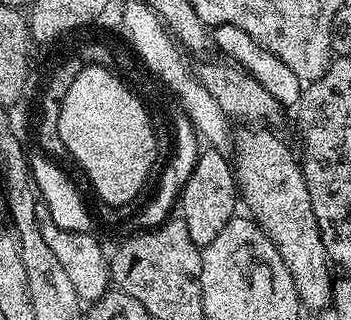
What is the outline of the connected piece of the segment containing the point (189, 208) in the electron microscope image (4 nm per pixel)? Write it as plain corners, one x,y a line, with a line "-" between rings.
202,149
197,155
197,163
187,180
187,184
181,189
179,199
179,217
187,224
187,233
191,236
193,243
199,247
211,244
211,240
215,240
215,236
219,236
223,224
230,222
238,213
237,206
239,210
239,191
235,170
230,159
217,150

